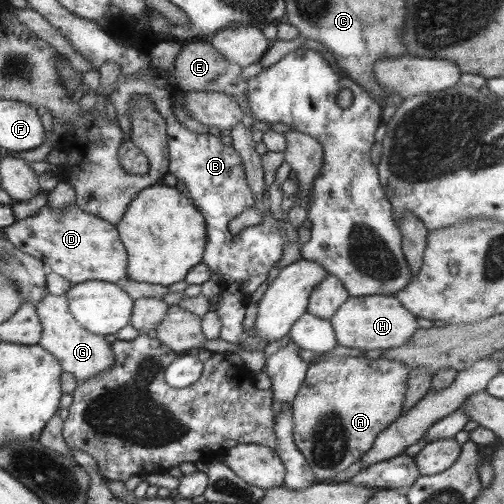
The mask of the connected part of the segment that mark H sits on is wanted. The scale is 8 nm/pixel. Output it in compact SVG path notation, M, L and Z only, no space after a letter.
M370 295L351 297L335 312L330 320L338 343L348 348L363 351L398 348L409 342L419 330L417 316L392 295Z

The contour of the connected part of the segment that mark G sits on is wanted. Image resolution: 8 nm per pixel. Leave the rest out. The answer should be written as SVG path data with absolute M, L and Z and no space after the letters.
M48 292L38 304L38 315L43 325L39 344L52 356L56 356L56 360L62 364L63 372L72 373L79 384L114 366L116 360L111 344L104 339L105 336L90 332L75 319L69 308L69 298L65 294L54 295Z

